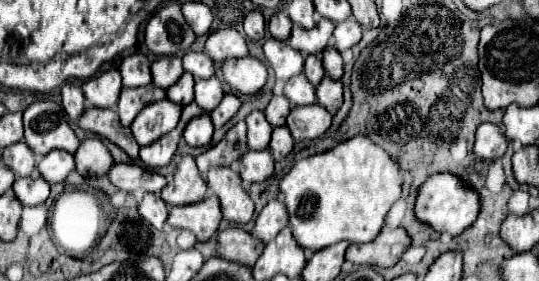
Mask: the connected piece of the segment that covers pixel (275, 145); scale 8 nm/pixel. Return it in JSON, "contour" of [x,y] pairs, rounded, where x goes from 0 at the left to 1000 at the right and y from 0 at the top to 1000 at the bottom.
{"contour":[[[519,448],[519,456],[508,456],[497,527],[501,527],[508,569],[523,569],[527,555],[538,548],[542,512],[545,512],[545,491],[538,484],[538,463],[531,448]]]}

